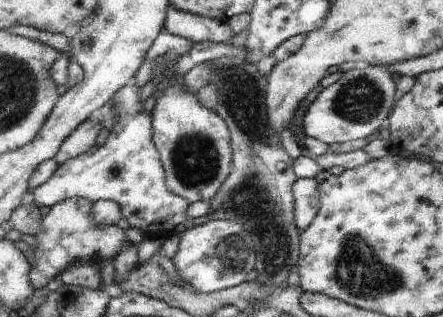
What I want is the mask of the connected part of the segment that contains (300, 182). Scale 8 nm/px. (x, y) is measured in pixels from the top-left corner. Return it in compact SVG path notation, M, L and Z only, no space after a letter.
M315 177L299 178L294 185L296 226L301 232L308 230L319 215L320 189Z

